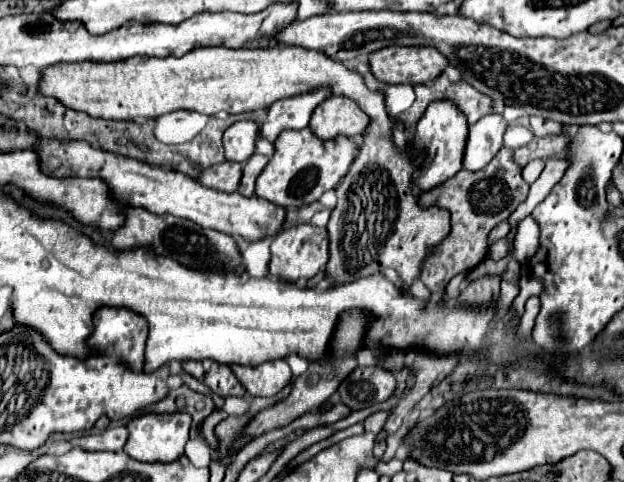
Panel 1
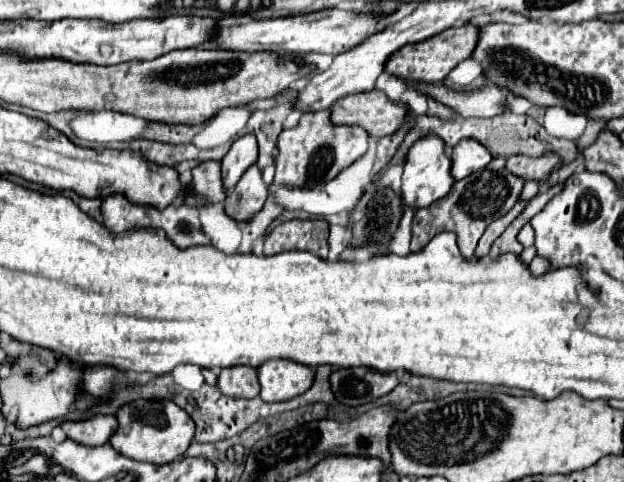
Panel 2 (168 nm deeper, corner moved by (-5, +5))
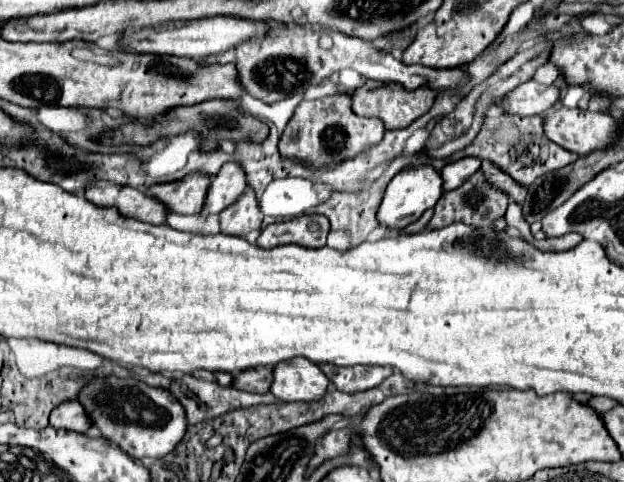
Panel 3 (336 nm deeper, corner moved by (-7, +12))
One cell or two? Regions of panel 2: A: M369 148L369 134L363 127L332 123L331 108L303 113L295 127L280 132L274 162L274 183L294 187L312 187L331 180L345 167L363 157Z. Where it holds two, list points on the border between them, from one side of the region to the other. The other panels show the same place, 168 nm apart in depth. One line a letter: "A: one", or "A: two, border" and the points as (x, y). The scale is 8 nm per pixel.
A: one

